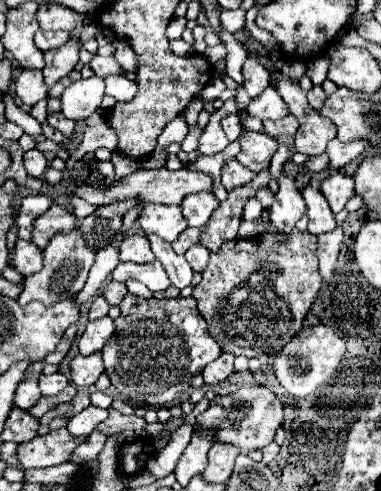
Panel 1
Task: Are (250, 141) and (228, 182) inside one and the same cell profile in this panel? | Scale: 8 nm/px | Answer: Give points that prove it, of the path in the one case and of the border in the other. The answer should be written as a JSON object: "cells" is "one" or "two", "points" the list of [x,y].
{"cells":"two","points":[[235,159],[238,160],[243,166],[245,166],[245,168],[248,168],[249,170],[252,170],[256,173]]}

